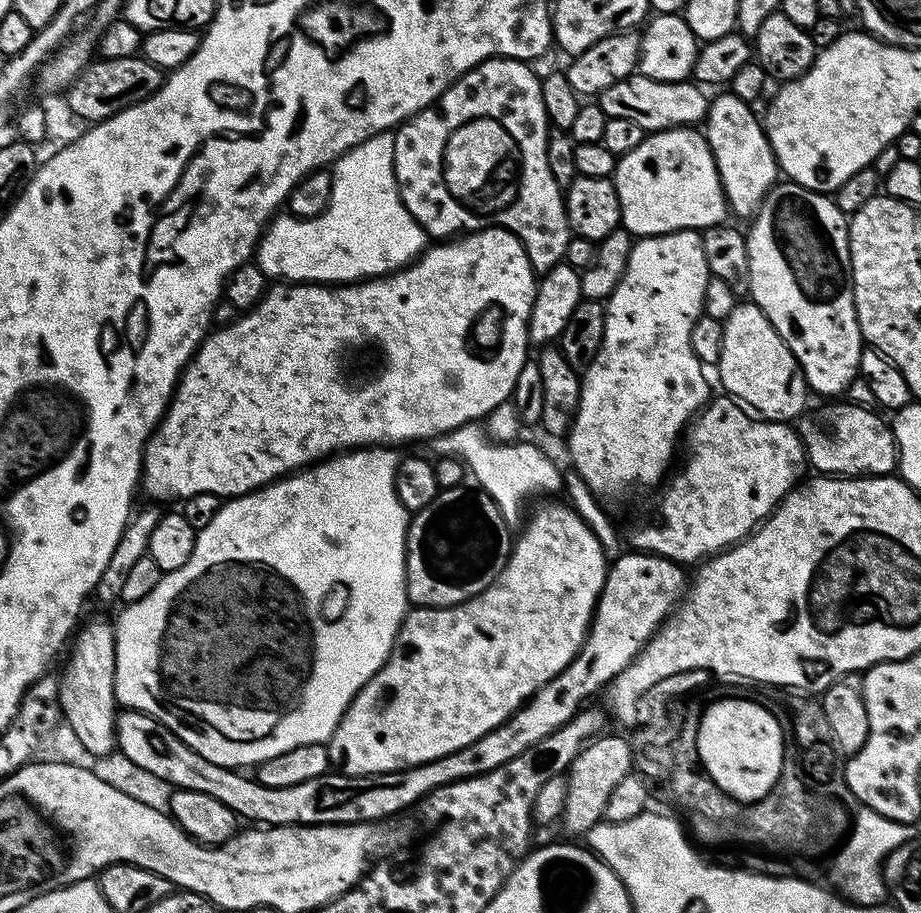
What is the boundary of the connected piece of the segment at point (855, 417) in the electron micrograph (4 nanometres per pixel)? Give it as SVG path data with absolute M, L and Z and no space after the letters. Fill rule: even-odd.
M824 402L821 408L813 407L811 410L805 411L803 415L799 417L798 420L798 431L800 434L800 441L804 447L804 455L806 457L807 463L812 464L816 467L815 471L817 473L823 474L825 476L887 476L889 474L895 473L898 468L898 457L896 454L896 440L892 437L892 429L890 427L889 421L887 419L883 420L876 412L871 412L868 408L863 408L860 404L836 404L840 402Z

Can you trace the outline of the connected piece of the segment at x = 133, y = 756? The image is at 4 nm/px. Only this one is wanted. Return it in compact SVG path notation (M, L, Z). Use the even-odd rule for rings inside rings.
M125 709L117 715L116 742L119 752L146 773L172 784L171 787L208 794L229 806L241 819L248 818L252 820L250 822L266 826L372 823L373 820L393 817L404 806L404 772L383 772L372 776L327 772L295 786L266 787L237 769L210 762L186 746L165 724L132 709Z

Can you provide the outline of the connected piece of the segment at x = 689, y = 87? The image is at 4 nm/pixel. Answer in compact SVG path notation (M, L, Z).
M629 74L621 81L614 82L598 96L598 103L613 121L625 120L645 128L645 133L665 132L667 128L696 126L708 114L709 97L704 97L705 89L695 82L654 82L639 74Z

